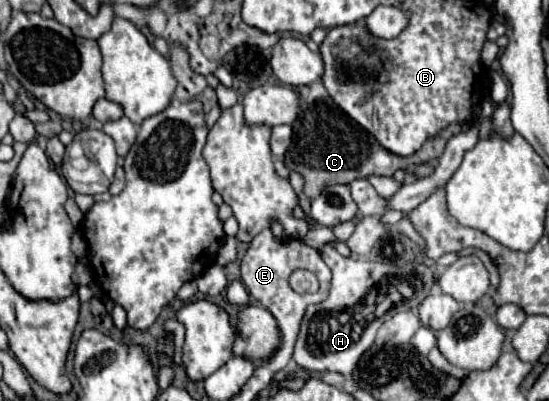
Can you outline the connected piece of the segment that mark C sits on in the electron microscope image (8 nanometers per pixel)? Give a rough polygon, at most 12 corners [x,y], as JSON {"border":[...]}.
{"border":[[317,100],[293,124],[287,168],[305,194],[393,176],[439,158],[449,124],[413,156],[387,152],[343,110]]}

